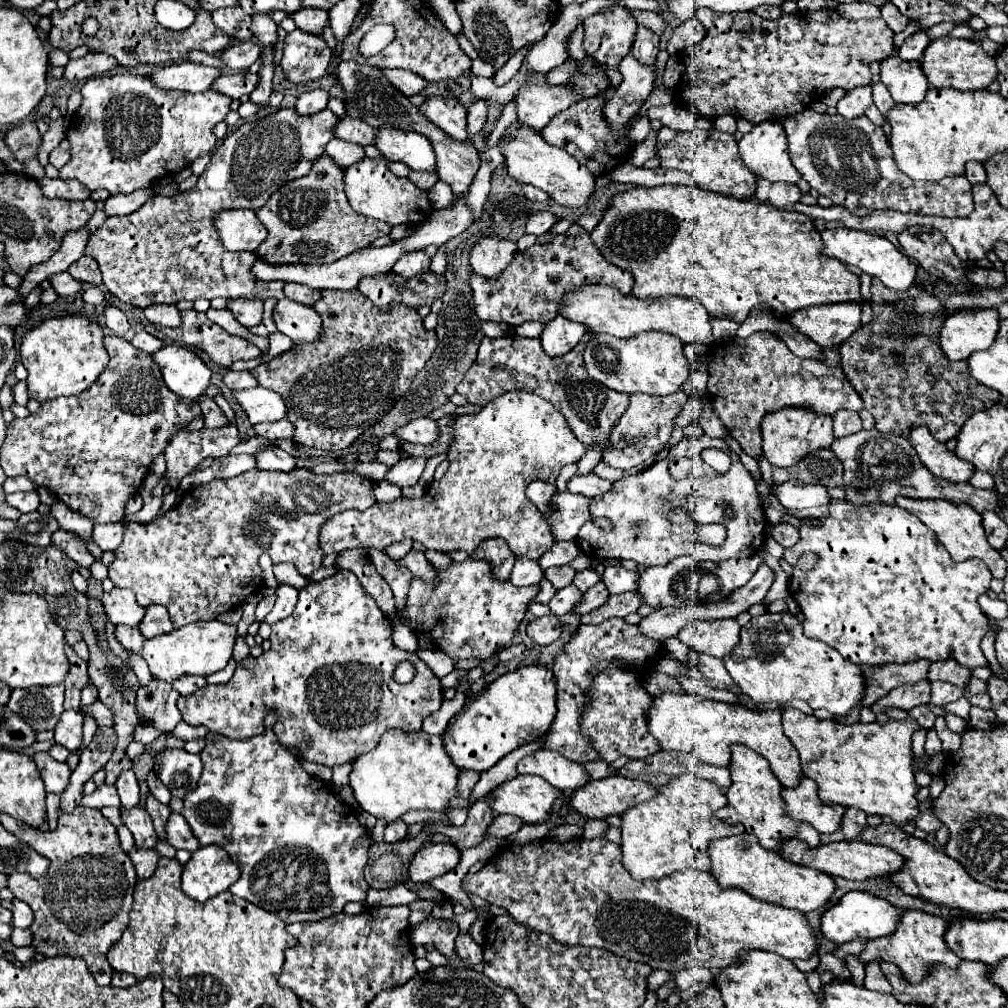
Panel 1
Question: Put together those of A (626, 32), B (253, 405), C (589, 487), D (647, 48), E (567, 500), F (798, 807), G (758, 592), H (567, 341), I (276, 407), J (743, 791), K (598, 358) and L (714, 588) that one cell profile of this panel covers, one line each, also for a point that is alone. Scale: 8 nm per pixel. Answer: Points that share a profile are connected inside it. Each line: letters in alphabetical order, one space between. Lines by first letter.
A
B I
C
D
E
F
G
H
J
K
L

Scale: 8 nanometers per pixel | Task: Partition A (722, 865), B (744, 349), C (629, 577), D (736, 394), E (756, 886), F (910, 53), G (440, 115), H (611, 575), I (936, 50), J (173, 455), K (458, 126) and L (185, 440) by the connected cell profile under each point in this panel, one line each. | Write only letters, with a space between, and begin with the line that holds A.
A E
B D
C H
F
G K
I
J L

